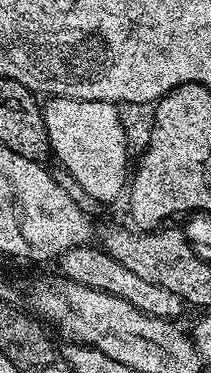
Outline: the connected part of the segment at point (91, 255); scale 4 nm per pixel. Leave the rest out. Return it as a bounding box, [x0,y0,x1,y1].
[59,246,183,321]

